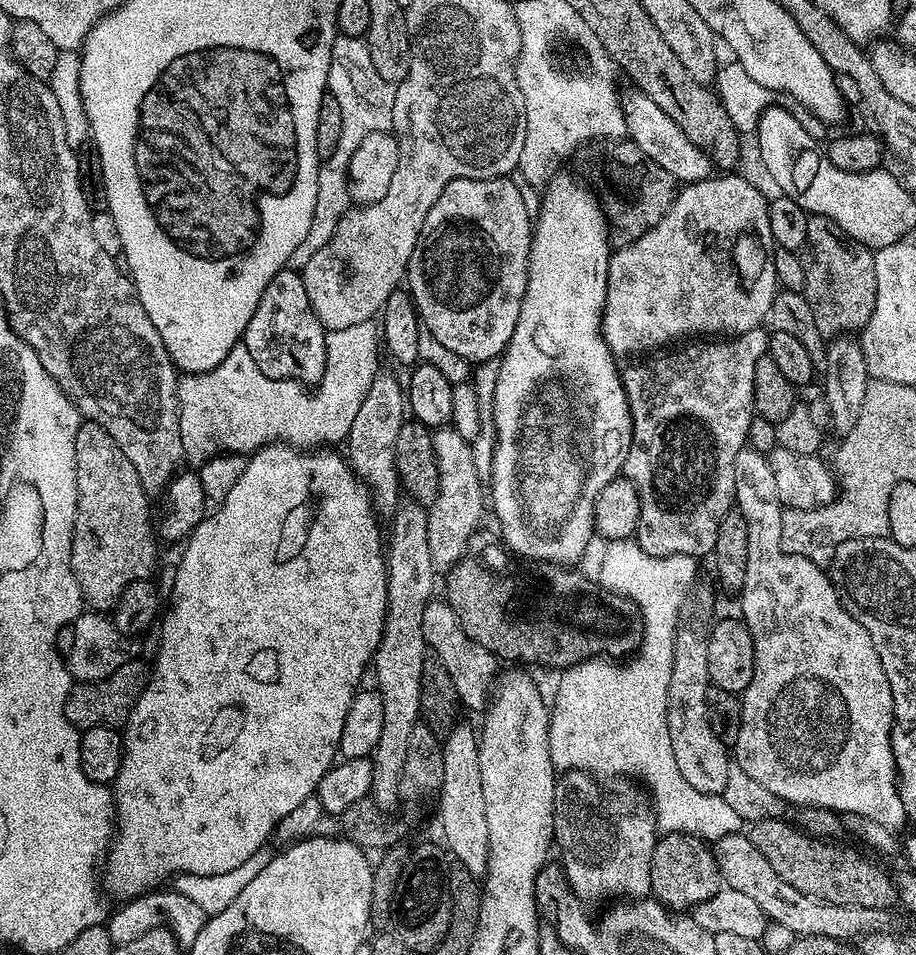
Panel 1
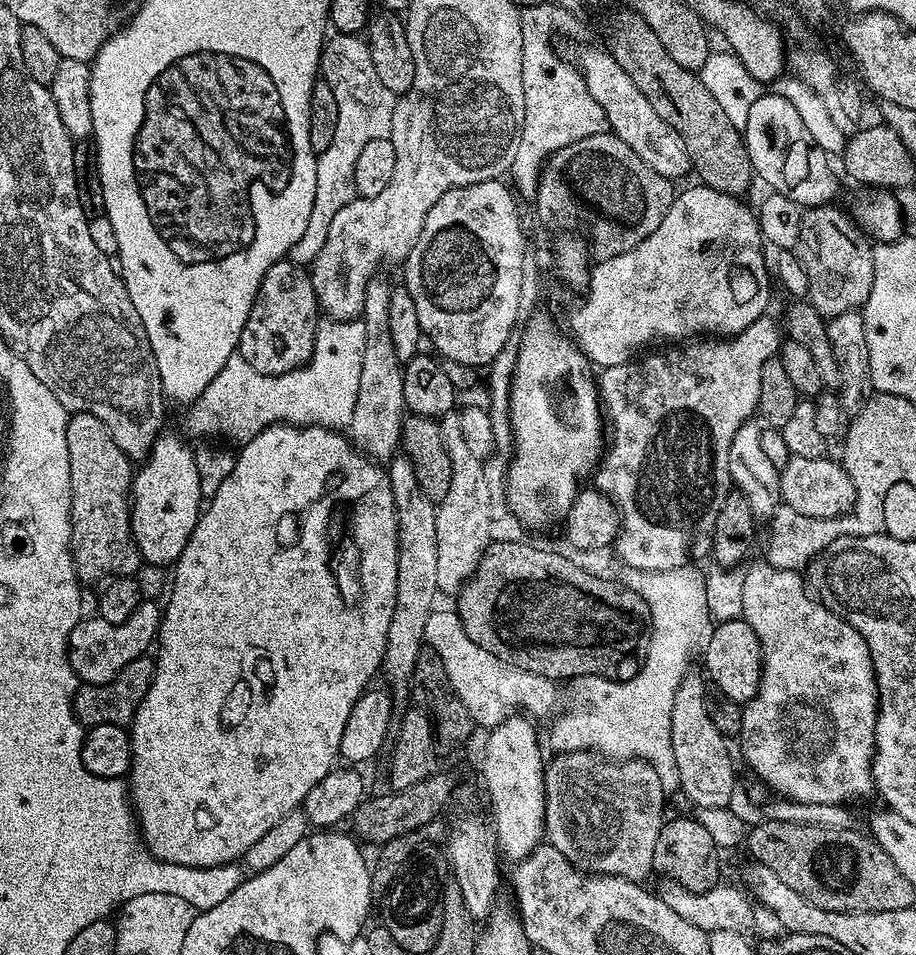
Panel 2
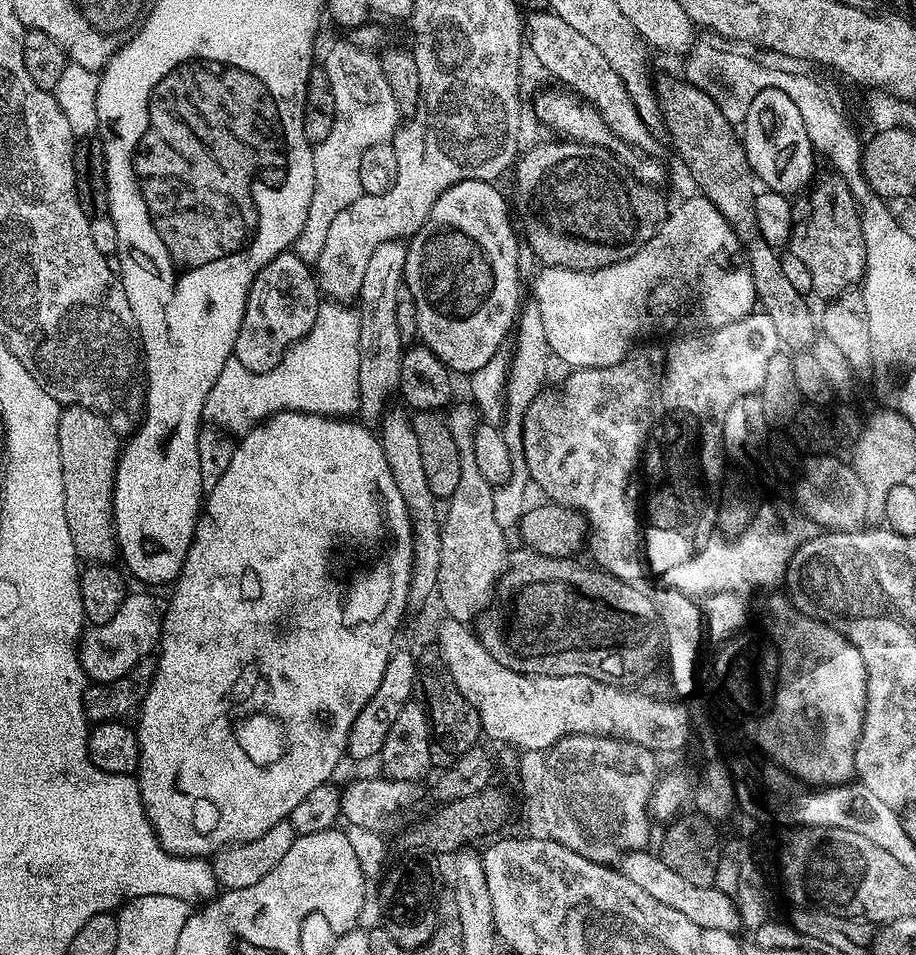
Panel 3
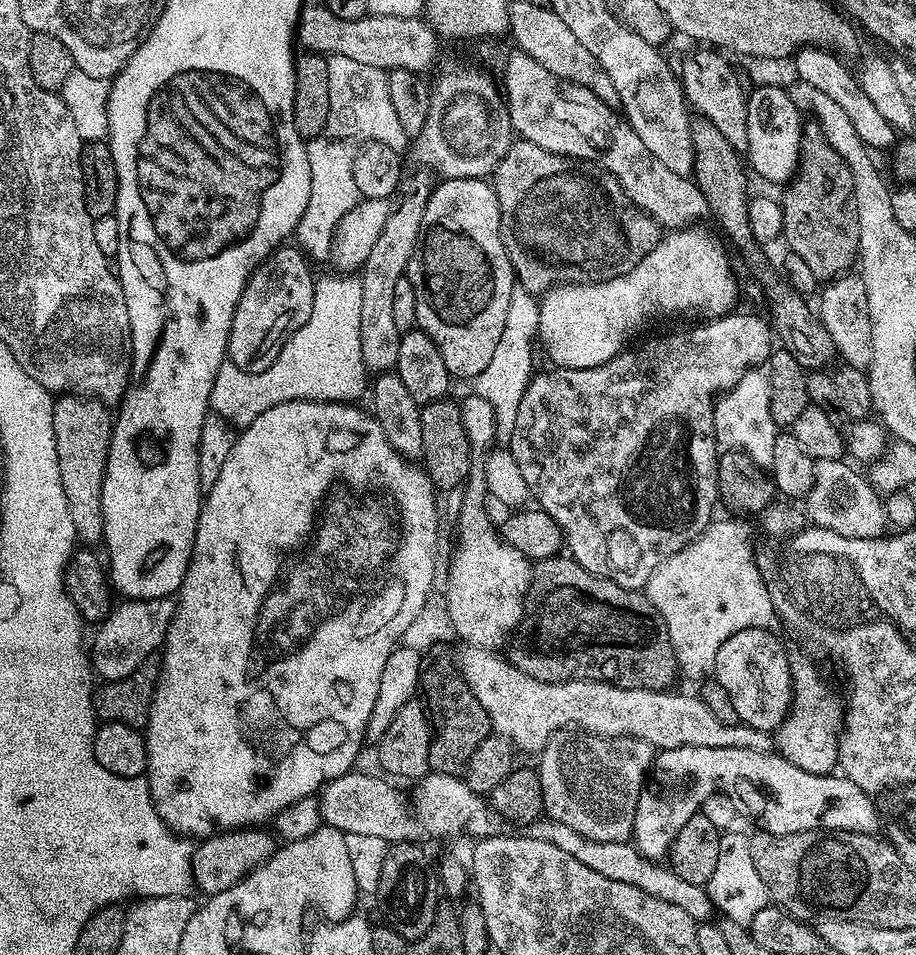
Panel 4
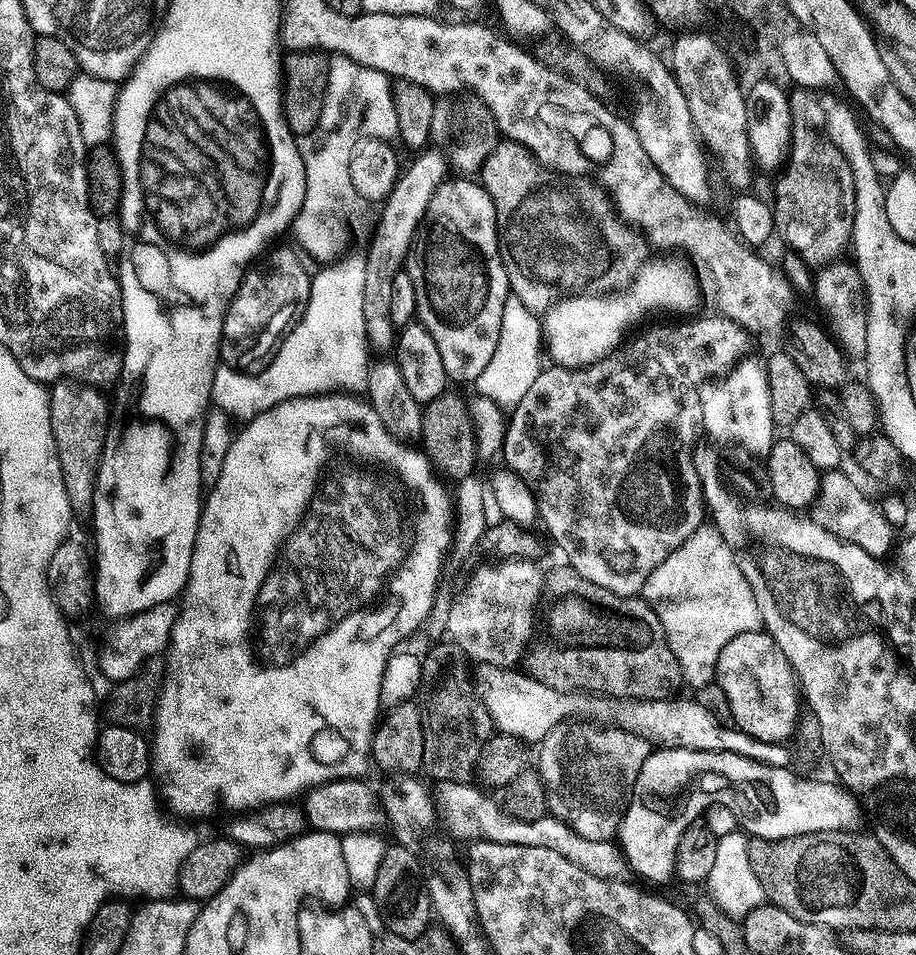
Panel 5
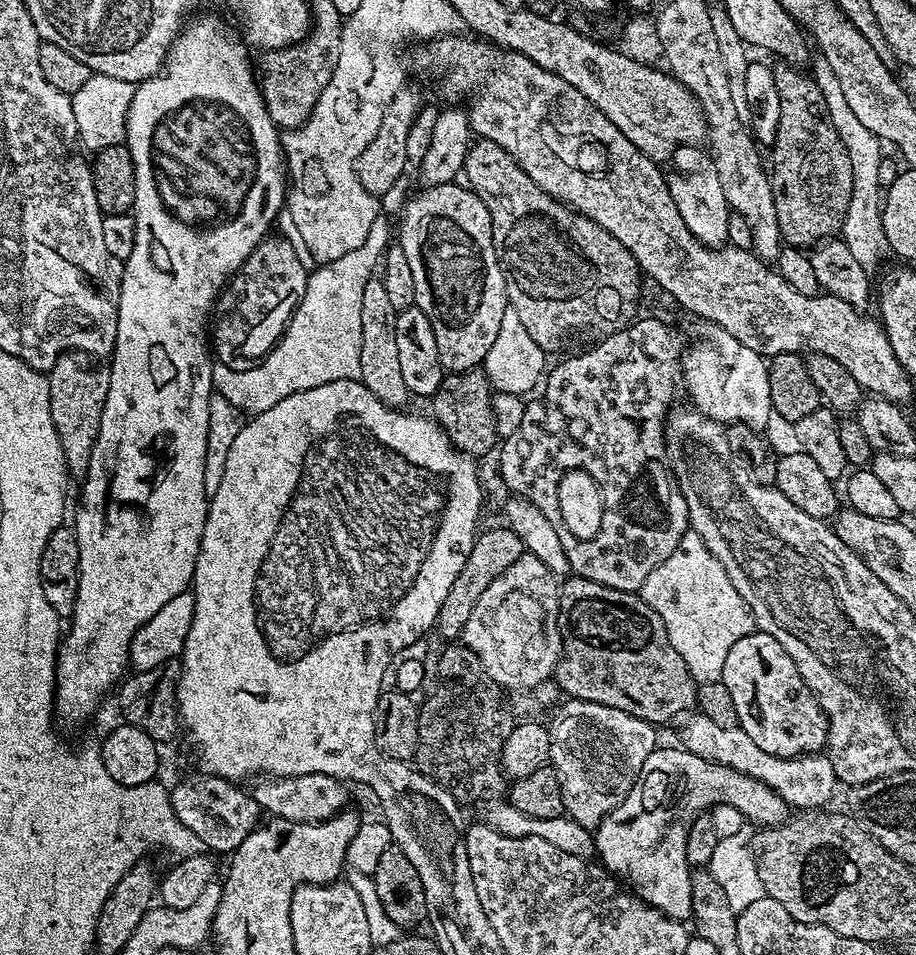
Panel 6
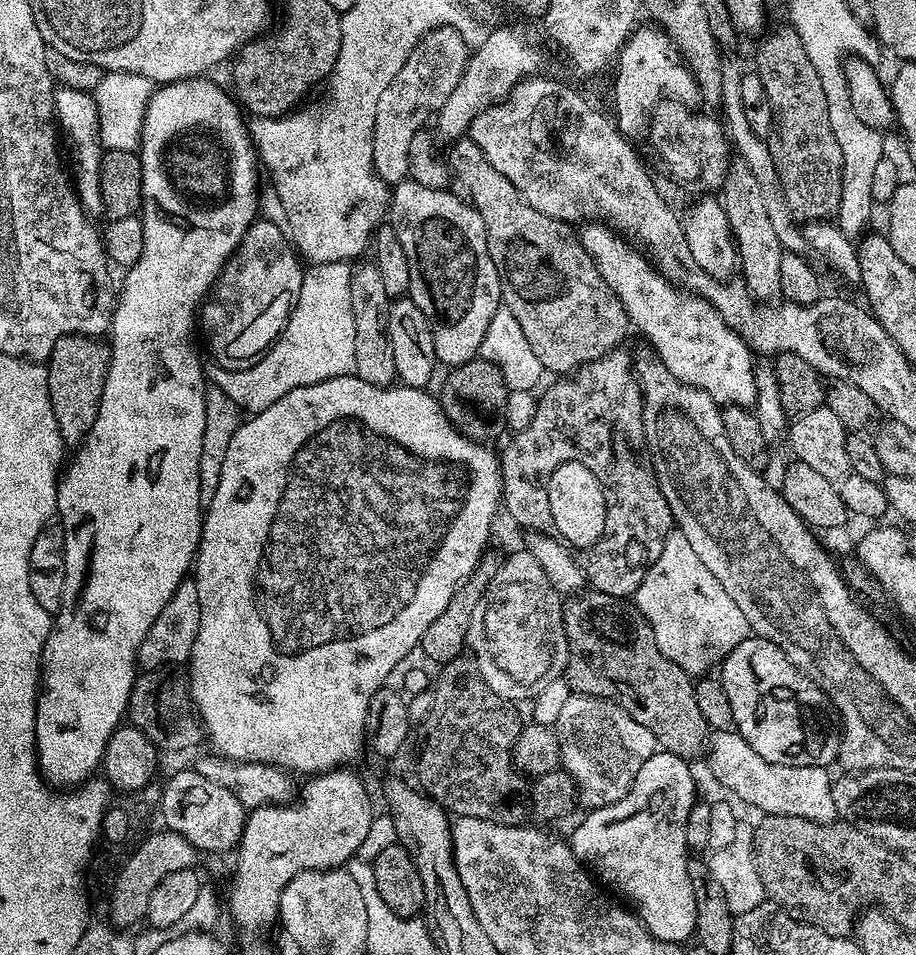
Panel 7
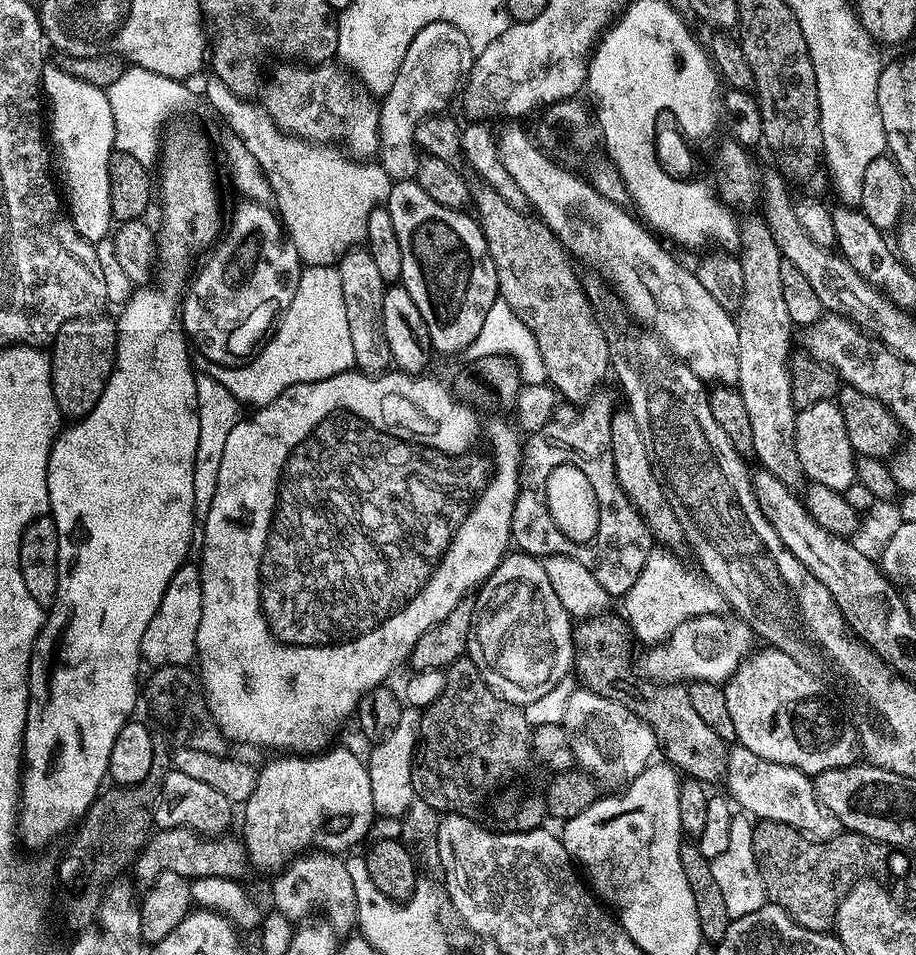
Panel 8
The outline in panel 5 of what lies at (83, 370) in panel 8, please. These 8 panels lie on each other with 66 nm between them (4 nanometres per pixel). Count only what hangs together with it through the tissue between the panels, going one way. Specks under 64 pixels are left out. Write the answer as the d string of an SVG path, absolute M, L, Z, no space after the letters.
M63 378L51 385L50 426L56 443L58 462L62 466L62 482L66 486L68 501L73 509L92 507L92 489L96 485L96 467L100 461L104 435L110 419L110 404L100 393L99 387L69 378Z

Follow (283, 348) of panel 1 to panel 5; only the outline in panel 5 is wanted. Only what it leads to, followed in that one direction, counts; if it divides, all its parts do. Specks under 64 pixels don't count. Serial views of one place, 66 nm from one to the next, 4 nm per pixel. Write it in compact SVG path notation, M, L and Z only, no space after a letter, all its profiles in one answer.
M295 247L275 248L265 251L245 271L236 295L224 311L220 360L229 368L248 370L259 365L277 347L310 294L310 272L304 269L301 253Z

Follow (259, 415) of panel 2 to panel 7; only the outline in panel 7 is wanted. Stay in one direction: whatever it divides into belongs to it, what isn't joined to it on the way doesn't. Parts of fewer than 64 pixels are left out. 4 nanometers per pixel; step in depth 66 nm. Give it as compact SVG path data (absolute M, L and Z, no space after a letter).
M347 263L312 264L304 273L300 297L292 307L288 323L276 337L276 343L255 362L237 367L240 368L237 372L227 372L223 363L213 363L213 368L207 369L207 379L230 394L245 413L255 414L266 410L266 406L274 406L282 394L295 388L353 375L356 363L354 314L350 302L352 274L353 269Z

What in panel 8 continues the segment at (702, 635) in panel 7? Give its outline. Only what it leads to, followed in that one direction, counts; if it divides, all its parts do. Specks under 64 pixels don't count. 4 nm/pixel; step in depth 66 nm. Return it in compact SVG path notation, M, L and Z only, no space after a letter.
M649 551L646 566L638 574L634 586L622 597L622 615L637 641L644 646L655 646L672 637L674 630L696 616L723 613L726 603L719 588L699 571L687 568L672 552Z

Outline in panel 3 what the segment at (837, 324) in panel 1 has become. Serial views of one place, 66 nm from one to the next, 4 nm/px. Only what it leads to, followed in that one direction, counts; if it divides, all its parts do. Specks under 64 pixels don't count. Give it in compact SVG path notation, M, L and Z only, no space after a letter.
M828 174L825 180L819 180L792 205L790 251L798 254L806 270L810 270L812 292L820 295L821 301L827 302L855 289L863 281L866 242L862 238L858 201L848 188L848 183L835 174Z

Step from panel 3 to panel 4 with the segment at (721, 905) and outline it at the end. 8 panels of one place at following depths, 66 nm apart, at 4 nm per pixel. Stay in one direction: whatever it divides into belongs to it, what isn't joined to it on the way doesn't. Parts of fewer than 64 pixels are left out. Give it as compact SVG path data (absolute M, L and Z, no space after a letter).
M547 818L531 825L530 835L535 840L550 842L560 850L566 850L566 854L578 858L578 862L590 866L590 870L598 870L598 874L606 874L606 878L614 878L614 882L626 882L630 886L638 886L638 890L654 898L662 898L662 902L670 902L670 906L678 906L681 910L686 910L686 914L690 914L697 922L707 921L708 911L713 911L712 898L701 885L686 882L686 878L678 878L678 874L671 866L663 866L653 860L645 859L631 843L594 842L578 834L576 830L570 830L565 824L558 824L555 820Z

